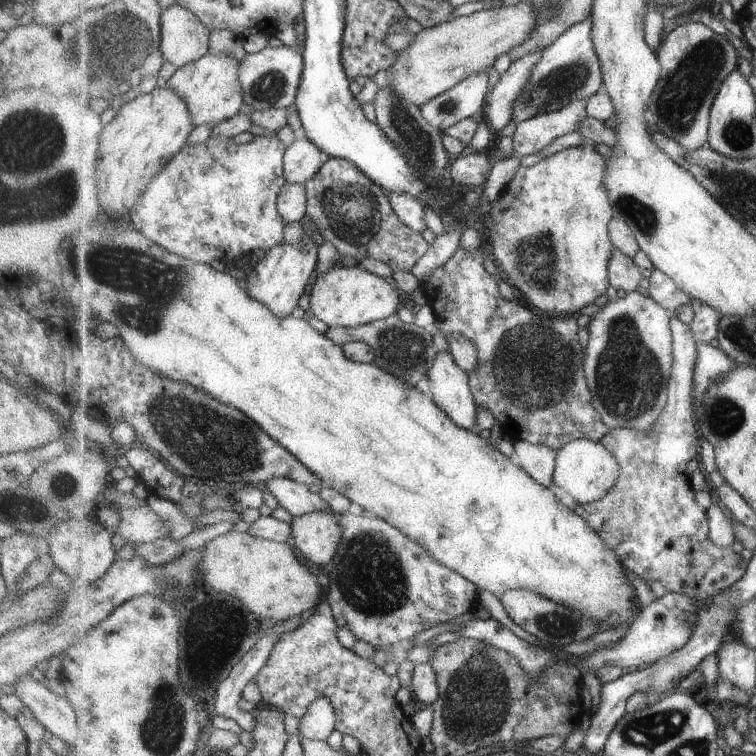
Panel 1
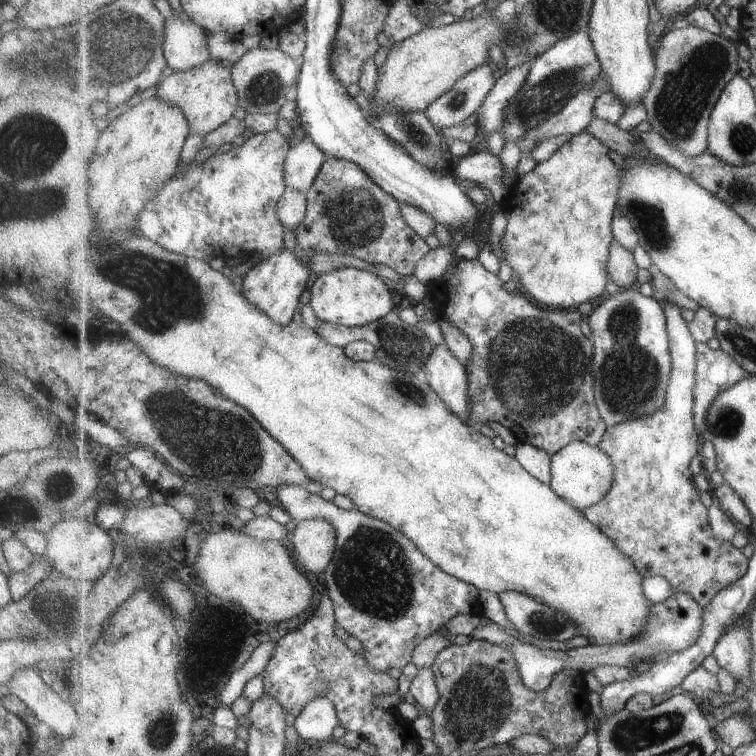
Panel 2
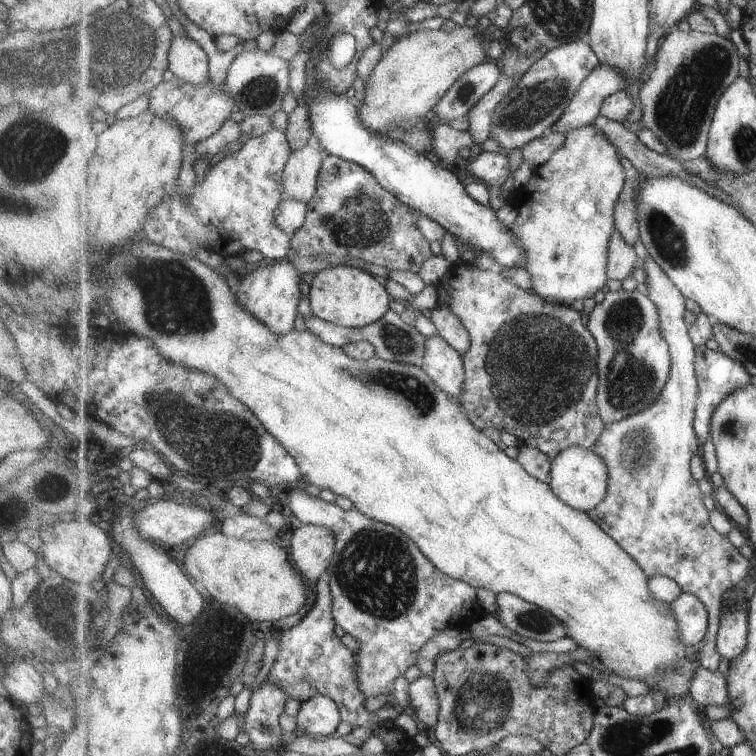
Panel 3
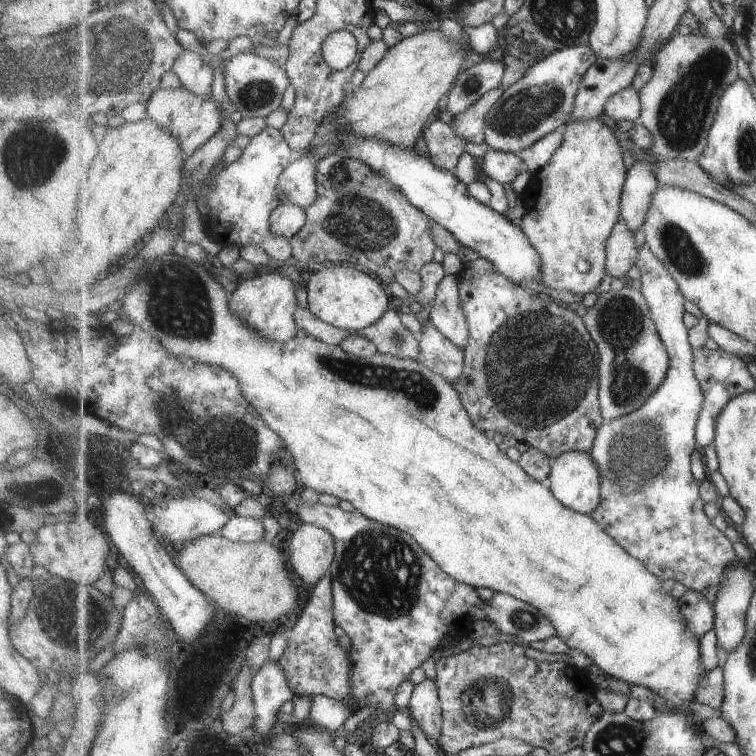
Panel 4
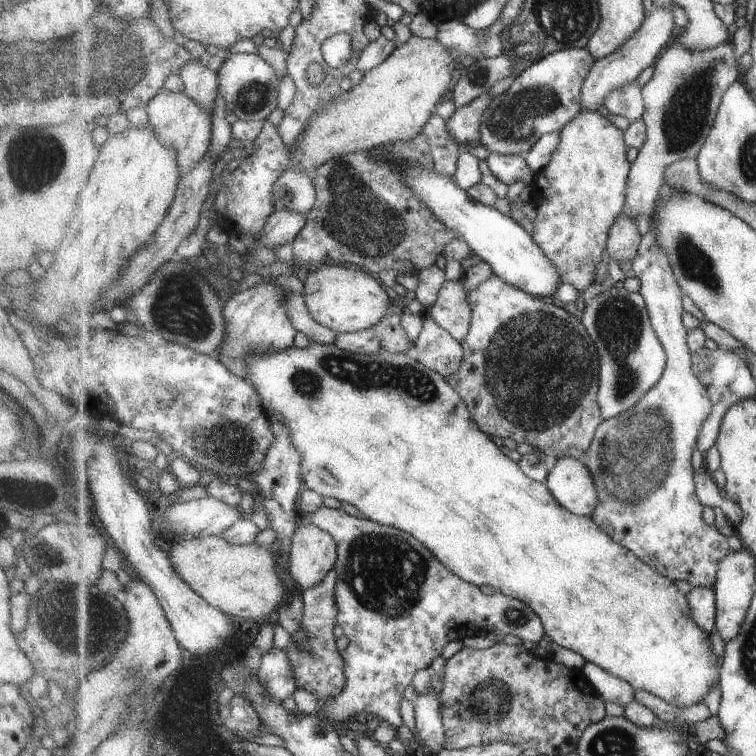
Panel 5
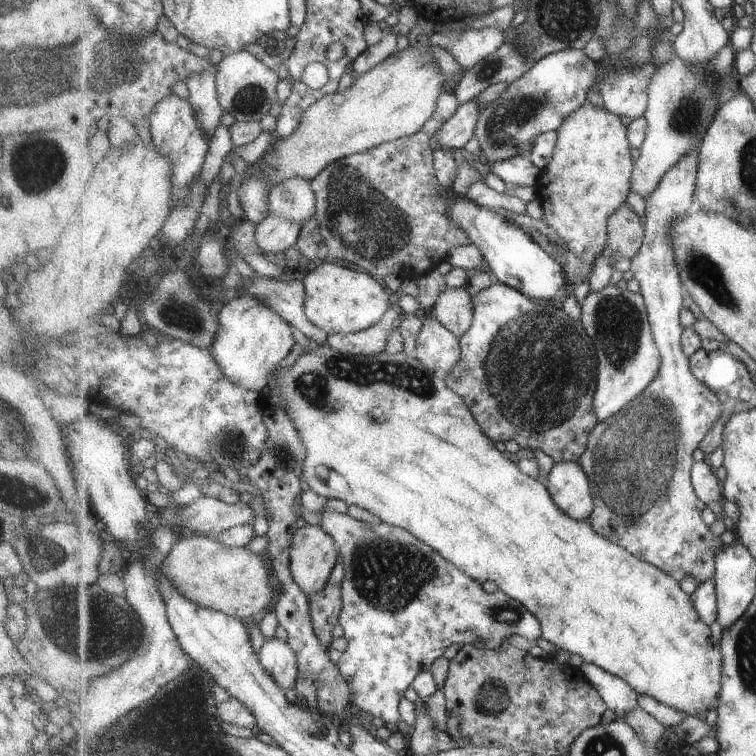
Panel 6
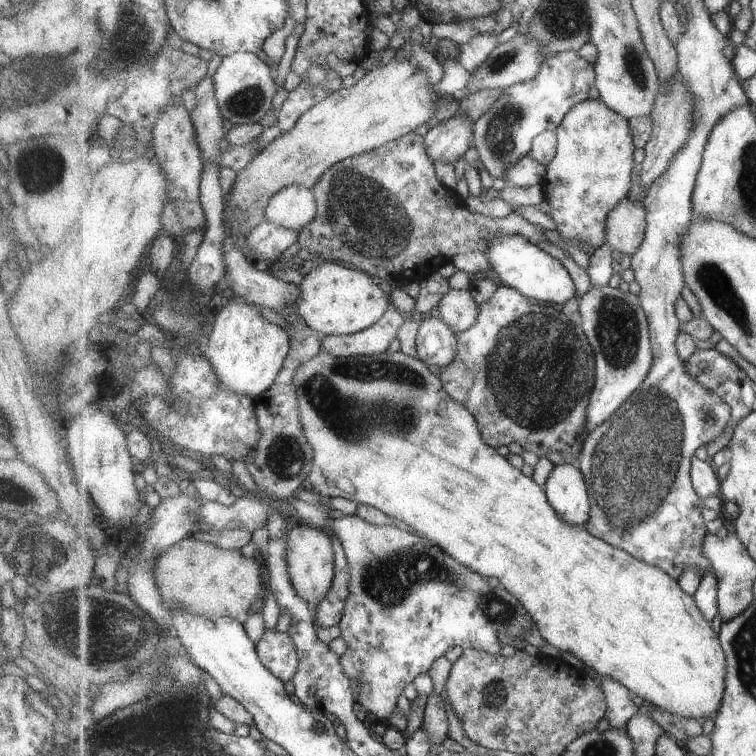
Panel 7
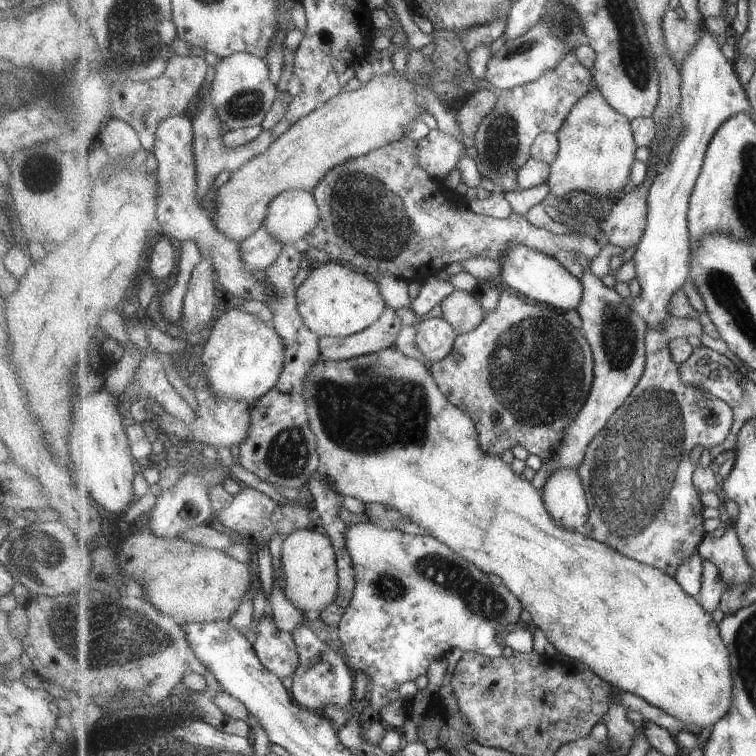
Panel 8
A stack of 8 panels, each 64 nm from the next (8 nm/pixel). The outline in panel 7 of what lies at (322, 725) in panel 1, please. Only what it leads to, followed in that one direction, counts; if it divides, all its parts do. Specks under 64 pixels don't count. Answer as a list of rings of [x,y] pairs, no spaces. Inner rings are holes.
[[[356,514],[351,516],[344,515],[336,520],[333,519],[331,526],[333,526],[335,534],[339,536],[339,540],[341,540],[343,548],[345,548],[351,568],[351,594],[349,594],[349,600],[347,600],[344,608],[343,618],[338,624],[341,630],[341,637],[347,645],[346,651],[340,656],[341,664],[345,668],[345,672],[349,674],[349,678],[359,684],[358,702],[366,710],[374,714],[380,722],[387,723],[393,714],[397,714],[397,700],[403,694],[403,690],[413,683],[417,676],[427,674],[435,660],[445,656],[449,648],[460,646],[463,650],[474,648],[475,650],[487,651],[488,653],[498,655],[508,636],[519,636],[521,630],[527,630],[527,626],[534,622],[527,609],[507,588],[501,586],[493,588],[493,586],[490,586],[490,580],[487,577],[481,576],[479,572],[475,572],[471,568],[467,568],[457,558],[453,558],[451,554],[443,552],[439,546],[435,546],[433,542],[429,542],[427,538],[423,538],[423,536],[419,536],[415,532],[405,532],[405,530],[395,526],[371,524],[357,517]]]

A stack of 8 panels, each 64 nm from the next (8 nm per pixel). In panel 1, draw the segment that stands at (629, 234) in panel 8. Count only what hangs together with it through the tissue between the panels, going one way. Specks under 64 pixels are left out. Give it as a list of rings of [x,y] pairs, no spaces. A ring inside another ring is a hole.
[[[614,248],[608,271],[610,272],[610,284],[617,292],[629,293],[637,290],[643,280],[641,270],[642,268],[633,262],[631,256]]]

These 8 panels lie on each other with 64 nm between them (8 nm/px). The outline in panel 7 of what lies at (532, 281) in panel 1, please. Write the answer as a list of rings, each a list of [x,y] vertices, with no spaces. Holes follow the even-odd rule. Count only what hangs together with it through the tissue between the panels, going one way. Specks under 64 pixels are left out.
[[[587,98],[576,104],[575,108],[563,119],[556,130],[558,136],[557,156],[547,167],[547,178],[544,182],[547,188],[547,202],[551,205],[550,216],[558,225],[559,234],[567,240],[577,242],[577,246],[599,248],[606,243],[607,216],[609,212],[629,196],[631,192],[631,174],[635,166],[635,148],[637,147],[631,130],[630,121],[611,110],[601,98]]]

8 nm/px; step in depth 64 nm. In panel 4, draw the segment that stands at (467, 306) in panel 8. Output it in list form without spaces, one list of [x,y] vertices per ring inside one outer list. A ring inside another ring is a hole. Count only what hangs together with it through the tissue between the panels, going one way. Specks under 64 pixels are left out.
[[[446,275],[439,285],[435,302],[425,315],[453,344],[464,349],[470,340],[470,328],[459,290],[461,281],[461,277]]]

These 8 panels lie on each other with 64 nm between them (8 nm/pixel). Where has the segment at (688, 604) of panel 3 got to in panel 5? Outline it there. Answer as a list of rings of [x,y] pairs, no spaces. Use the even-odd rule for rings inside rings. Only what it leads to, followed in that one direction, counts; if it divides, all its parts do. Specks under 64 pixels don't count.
[[[694,587],[687,596],[693,620],[699,624],[699,628],[703,628],[703,632],[711,634],[716,628],[717,616],[717,598],[714,588]]]

